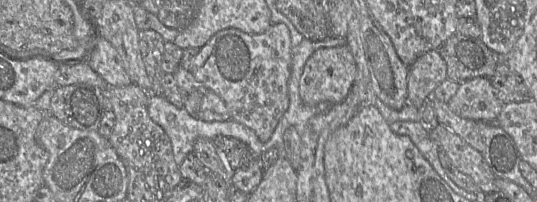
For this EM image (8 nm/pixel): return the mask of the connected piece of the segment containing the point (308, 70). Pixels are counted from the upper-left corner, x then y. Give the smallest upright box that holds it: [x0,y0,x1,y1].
[299,44,356,105]

